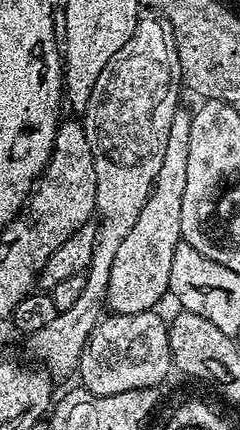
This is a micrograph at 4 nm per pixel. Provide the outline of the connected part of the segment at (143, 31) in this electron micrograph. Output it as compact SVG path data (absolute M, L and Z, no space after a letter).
M138 16L131 39L127 39L107 67L103 67L83 114L87 143L95 159L96 216L99 218L91 263L83 274L83 295L79 295L75 307L57 313L43 331L27 337L30 355L41 357L40 364L50 378L69 377L72 373L74 376L78 372L81 353L88 346L97 322L102 320L101 309L106 308L107 283L111 279L111 263L115 263L115 251L119 251L123 239L127 239L127 231L135 227L135 219L139 219L139 211L143 211L143 203L147 203L147 195L153 189L155 175L159 175L167 135L171 132L171 118L179 108L177 100L181 93L183 82L173 29L160 16Z

